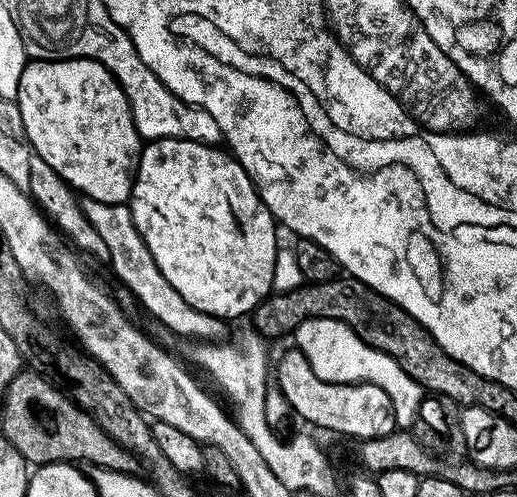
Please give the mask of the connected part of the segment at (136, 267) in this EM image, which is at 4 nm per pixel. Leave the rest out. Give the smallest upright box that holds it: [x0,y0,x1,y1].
[82,200,226,340]

